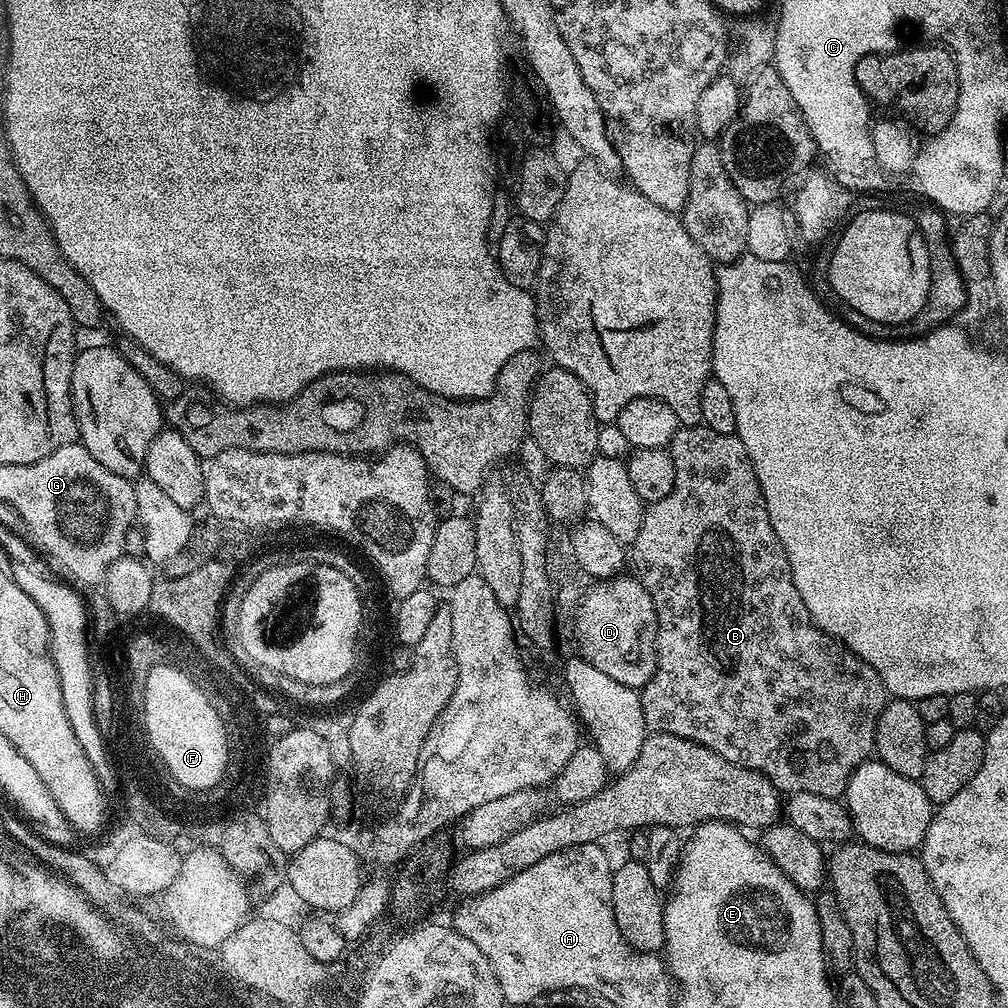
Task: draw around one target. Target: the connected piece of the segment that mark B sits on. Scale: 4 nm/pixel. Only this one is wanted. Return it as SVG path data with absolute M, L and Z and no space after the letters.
M697 426L679 427L670 445L674 458L674 490L658 502L644 509L642 526L638 538L630 545L630 564L636 567L635 579L650 594L656 611L656 669L640 692L642 714L646 718L649 733L661 732L686 738L722 754L726 762L734 762L743 768L761 772L781 793L822 794L831 800L840 800L848 788L850 778L859 764L863 764L876 750L876 727L886 703L884 683L875 670L862 658L858 658L839 640L827 636L813 624L802 602L802 594L794 586L790 574L790 562L784 553L774 526L770 526L770 514L762 494L762 486L754 474L754 466L742 446L740 437L735 434L717 434L714 430Z

